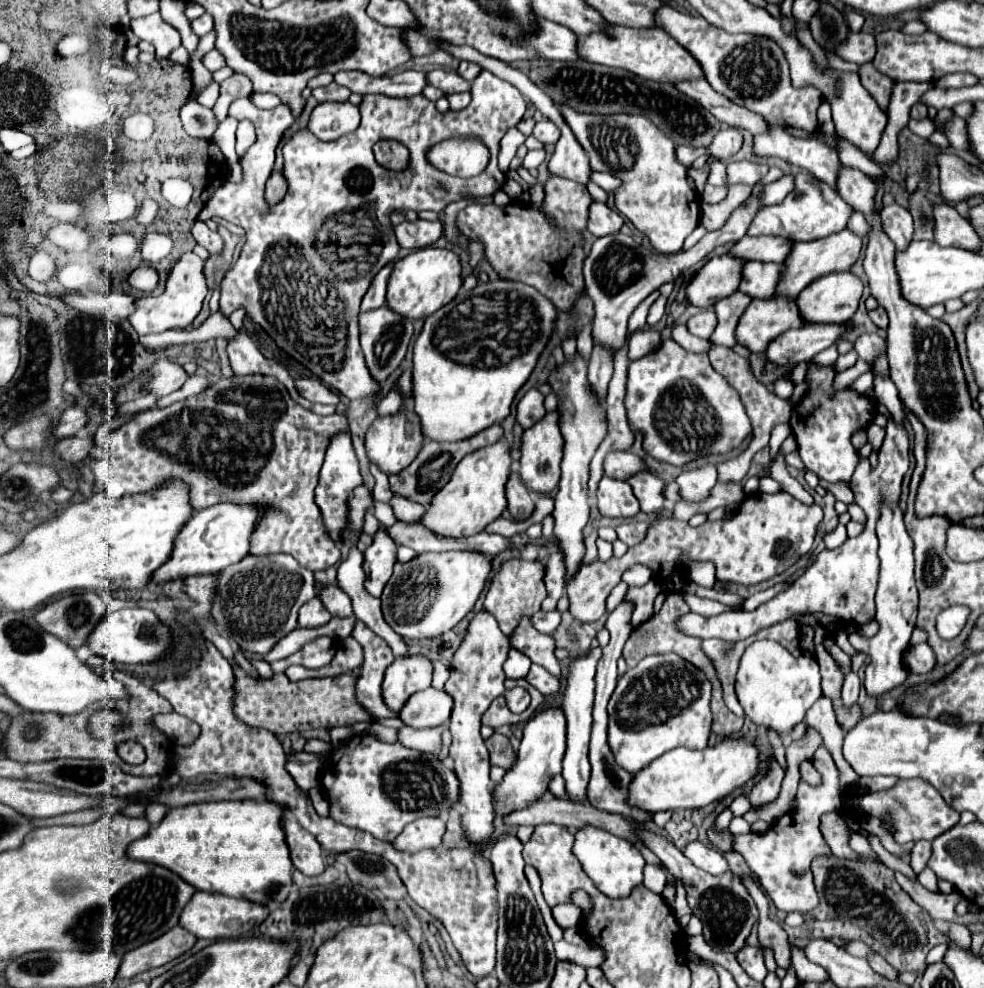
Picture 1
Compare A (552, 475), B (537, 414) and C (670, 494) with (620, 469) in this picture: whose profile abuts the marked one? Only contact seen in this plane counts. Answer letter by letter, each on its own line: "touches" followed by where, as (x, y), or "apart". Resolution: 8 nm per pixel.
A: apart
B: apart
C: apart

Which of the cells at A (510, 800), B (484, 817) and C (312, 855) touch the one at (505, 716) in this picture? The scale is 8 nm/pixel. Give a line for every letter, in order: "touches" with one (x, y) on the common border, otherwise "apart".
A: touches (533, 714)
B: touches (488, 708)
C: apart

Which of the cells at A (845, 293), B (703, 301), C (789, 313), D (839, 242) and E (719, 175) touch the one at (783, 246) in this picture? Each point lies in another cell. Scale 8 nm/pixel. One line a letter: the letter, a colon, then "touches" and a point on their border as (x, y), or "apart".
A: apart
B: touches (737, 256)
C: apart
D: touches (789, 252)
E: apart

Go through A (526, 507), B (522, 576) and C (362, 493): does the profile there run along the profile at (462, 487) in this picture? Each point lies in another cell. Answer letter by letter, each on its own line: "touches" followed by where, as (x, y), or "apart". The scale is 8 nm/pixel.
A: touches (505, 491)
B: apart
C: apart

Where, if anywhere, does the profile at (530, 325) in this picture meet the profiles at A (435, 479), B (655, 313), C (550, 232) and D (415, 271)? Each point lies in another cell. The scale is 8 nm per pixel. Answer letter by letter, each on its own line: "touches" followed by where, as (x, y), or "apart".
A: touches (465, 438)
B: apart
C: touches (534, 288)
D: touches (442, 305)

